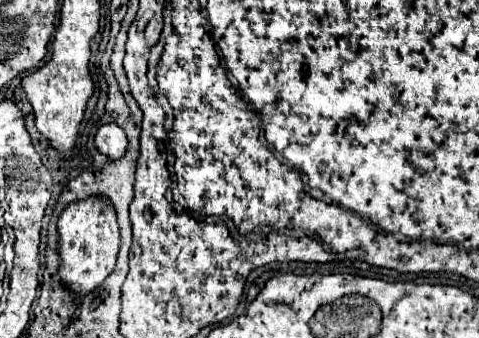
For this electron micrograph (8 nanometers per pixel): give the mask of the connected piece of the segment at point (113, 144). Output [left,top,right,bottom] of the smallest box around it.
[95,122,129,162]

